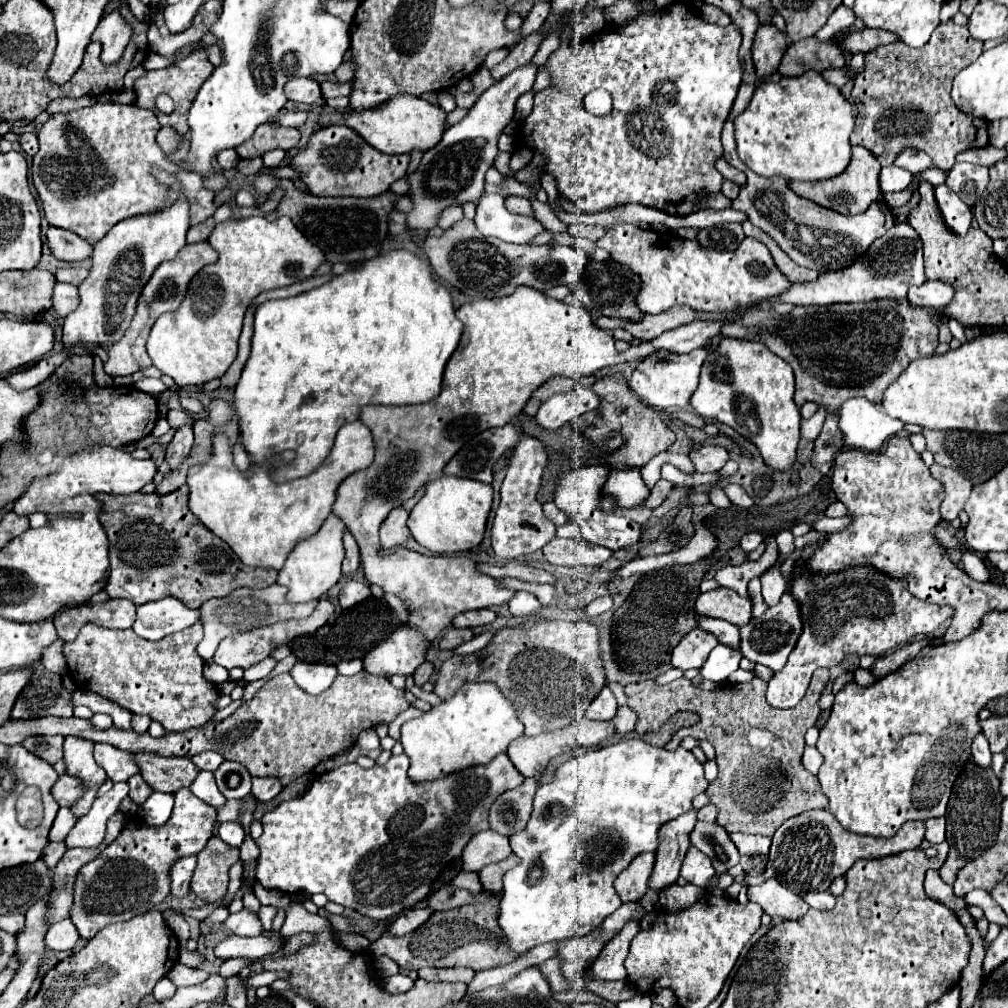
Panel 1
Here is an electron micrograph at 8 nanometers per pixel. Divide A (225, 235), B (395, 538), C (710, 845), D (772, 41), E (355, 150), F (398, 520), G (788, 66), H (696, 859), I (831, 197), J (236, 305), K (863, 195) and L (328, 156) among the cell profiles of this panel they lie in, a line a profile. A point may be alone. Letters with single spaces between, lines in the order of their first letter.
A J
B F
C
D
E L
G
H
I K

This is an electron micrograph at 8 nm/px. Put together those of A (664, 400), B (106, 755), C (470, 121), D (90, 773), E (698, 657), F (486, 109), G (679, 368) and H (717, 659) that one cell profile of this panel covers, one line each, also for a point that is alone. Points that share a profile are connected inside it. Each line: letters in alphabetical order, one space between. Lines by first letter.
A G
B
C F
D
E
H

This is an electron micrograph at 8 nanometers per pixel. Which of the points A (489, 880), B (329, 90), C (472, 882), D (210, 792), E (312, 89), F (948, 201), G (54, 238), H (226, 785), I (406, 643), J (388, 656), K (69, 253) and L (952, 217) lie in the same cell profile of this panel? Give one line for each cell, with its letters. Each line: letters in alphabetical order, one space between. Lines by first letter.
A
B
C
D
E
F L
G K
H
I J

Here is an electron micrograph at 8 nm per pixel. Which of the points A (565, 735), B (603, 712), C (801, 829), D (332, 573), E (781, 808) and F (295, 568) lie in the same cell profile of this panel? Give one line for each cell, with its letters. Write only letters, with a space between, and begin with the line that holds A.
A
B
C
D F
E

